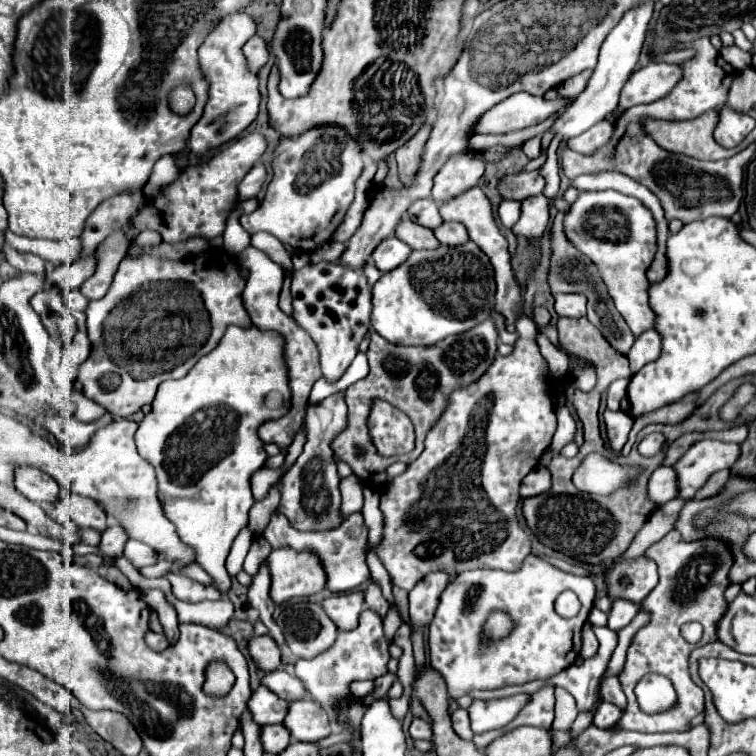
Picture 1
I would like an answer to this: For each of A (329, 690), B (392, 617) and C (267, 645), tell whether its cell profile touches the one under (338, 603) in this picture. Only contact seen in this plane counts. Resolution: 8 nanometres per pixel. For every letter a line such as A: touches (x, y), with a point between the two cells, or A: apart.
A: touches (357, 623)
B: apart
C: apart

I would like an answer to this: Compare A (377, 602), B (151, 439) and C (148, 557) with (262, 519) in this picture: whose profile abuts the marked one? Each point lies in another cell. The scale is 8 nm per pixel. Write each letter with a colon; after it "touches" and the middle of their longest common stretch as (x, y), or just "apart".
A: apart
B: touches (248, 513)
C: apart

